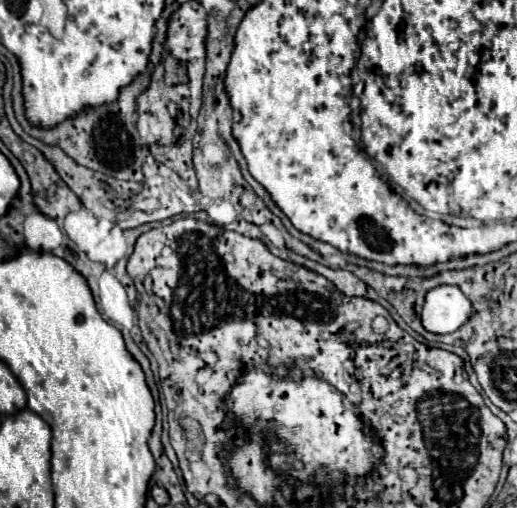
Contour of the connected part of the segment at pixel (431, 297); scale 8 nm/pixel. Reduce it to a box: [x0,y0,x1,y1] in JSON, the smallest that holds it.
[422,285,472,333]

